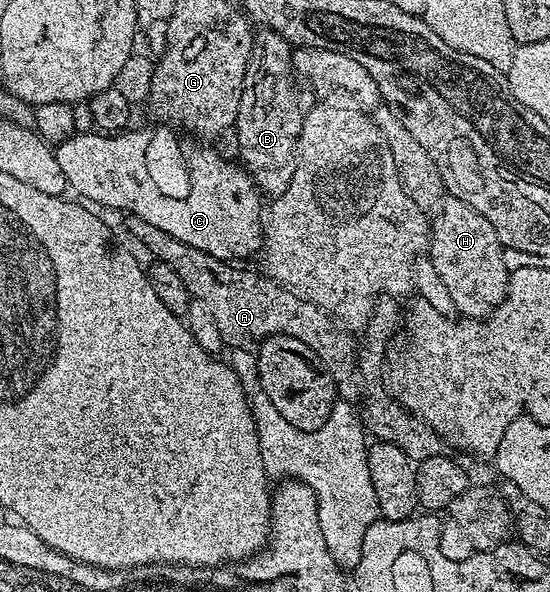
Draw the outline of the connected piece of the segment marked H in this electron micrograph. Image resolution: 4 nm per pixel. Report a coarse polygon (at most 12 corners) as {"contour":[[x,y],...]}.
{"contour":[[448,198],[427,255],[456,312],[483,321],[508,292],[504,245]]}

